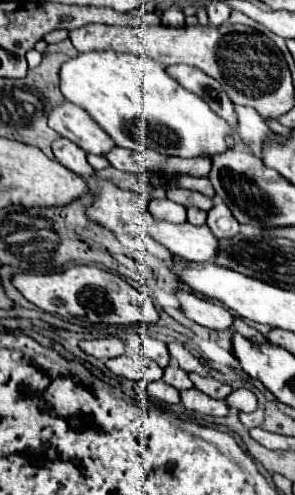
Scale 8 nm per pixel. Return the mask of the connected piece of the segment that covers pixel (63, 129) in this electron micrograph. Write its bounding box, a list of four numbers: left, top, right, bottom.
[48,101,114,155]

